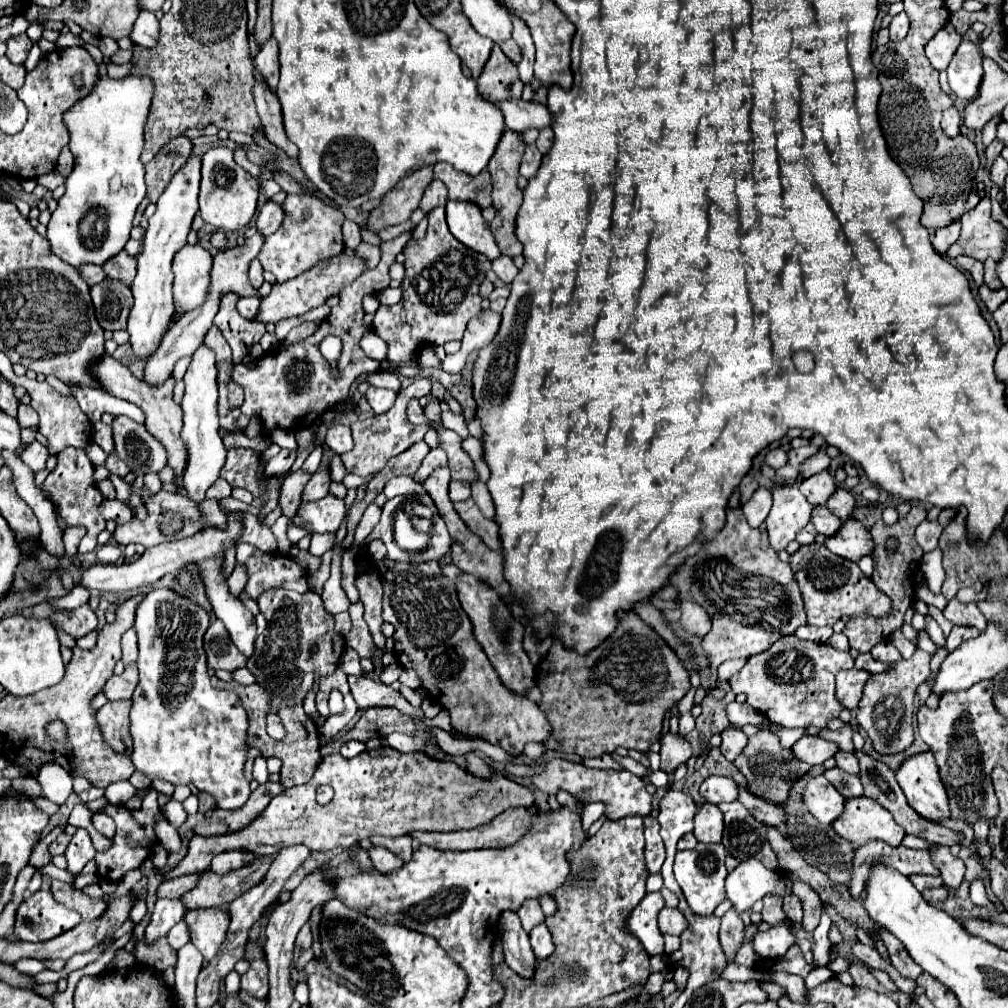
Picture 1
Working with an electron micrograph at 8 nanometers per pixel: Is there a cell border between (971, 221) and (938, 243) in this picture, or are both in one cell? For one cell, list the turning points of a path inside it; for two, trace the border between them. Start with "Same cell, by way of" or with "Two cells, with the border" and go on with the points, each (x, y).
Two cells, with the border (946, 253), (949, 250), (949, 247), (951, 247), (953, 243), (956, 243), (957, 239), (959, 239), (960, 237), (960, 220)

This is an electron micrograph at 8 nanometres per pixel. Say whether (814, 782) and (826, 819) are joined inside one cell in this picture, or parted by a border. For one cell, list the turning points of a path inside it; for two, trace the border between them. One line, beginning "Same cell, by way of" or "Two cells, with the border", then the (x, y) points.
Same cell, by way of (820, 801)

